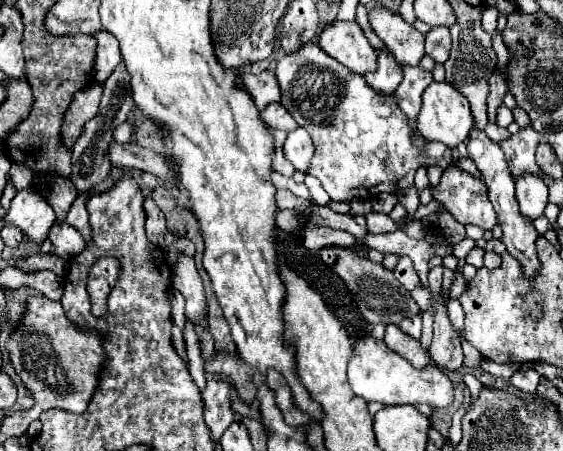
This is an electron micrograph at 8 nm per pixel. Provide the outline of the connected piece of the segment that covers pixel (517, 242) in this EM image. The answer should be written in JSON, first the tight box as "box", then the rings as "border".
{"box":[467,129,539,281],"border":[[[475,129],[471,131],[469,135],[469,143],[467,143],[467,149],[469,149],[469,157],[473,159],[473,163],[479,167],[479,171],[483,173],[485,177],[485,185],[489,189],[489,201],[493,203],[495,211],[497,211],[497,223],[501,225],[503,229],[503,243],[507,247],[507,251],[521,263],[521,269],[523,269],[523,277],[527,277],[529,281],[535,281],[537,273],[539,273],[539,257],[537,257],[537,249],[535,249],[535,241],[537,241],[537,231],[535,227],[531,225],[531,221],[527,221],[521,213],[519,213],[519,205],[517,205],[517,199],[515,199],[515,181],[507,169],[507,161],[505,161],[505,155],[501,151],[501,147],[491,141],[483,131]]]}

